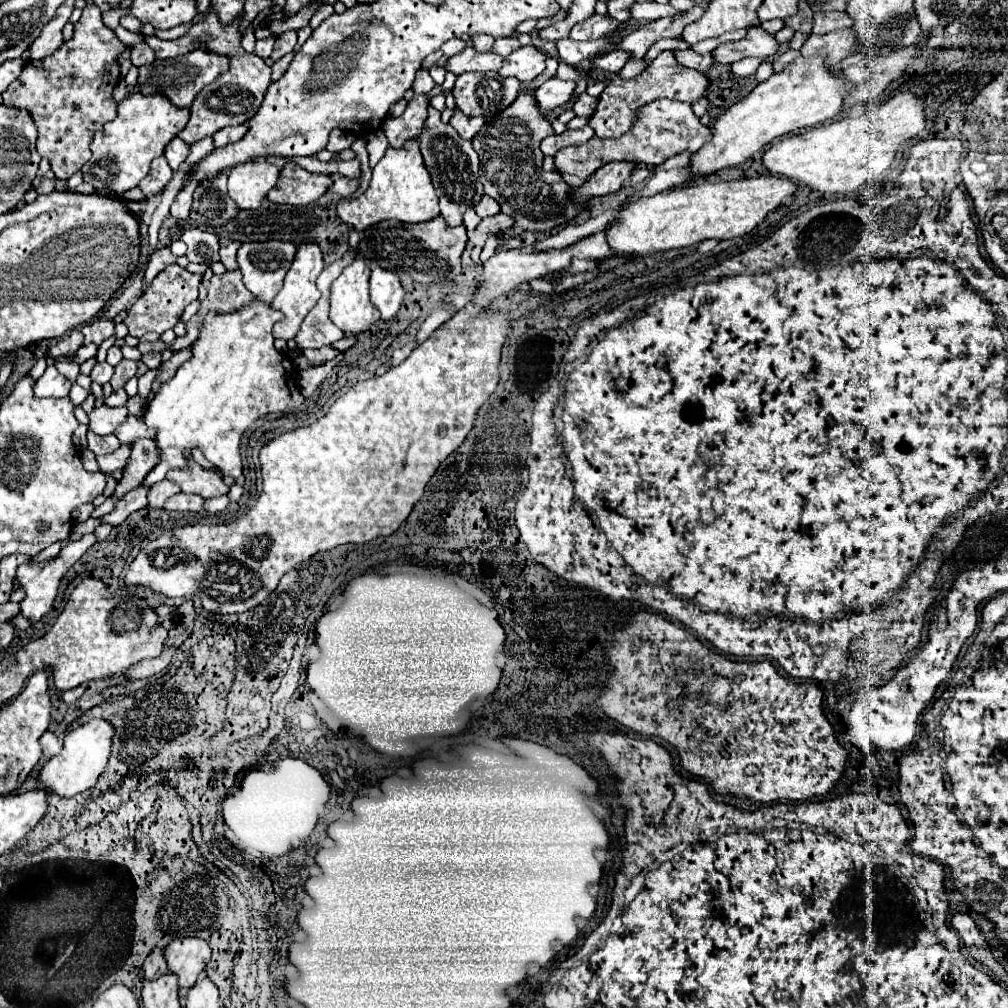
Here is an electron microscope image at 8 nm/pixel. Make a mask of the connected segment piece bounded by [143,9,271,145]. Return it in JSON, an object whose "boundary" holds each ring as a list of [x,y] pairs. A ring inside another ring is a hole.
{"boundary":[[[209,9],[209,15],[205,21],[195,23],[189,33],[185,37],[179,37],[175,41],[161,41],[155,35],[143,35],[145,43],[155,51],[157,59],[171,59],[171,57],[179,57],[179,55],[187,55],[193,49],[199,49],[199,45],[203,43],[205,51],[209,53],[219,53],[225,55],[229,59],[229,69],[225,73],[221,73],[215,83],[207,85],[201,95],[197,95],[195,103],[193,103],[193,111],[191,111],[191,119],[185,125],[185,129],[179,133],[179,137],[185,143],[195,143],[203,137],[213,135],[215,131],[229,127],[229,125],[241,125],[245,121],[249,121],[251,117],[255,117],[257,109],[261,107],[263,95],[271,83],[271,67],[265,65],[263,59],[259,59],[253,53],[247,53],[241,47],[241,35],[237,31],[237,23],[235,27],[229,27],[227,31],[223,31],[223,27],[219,27],[219,19],[215,19],[215,13]]]}

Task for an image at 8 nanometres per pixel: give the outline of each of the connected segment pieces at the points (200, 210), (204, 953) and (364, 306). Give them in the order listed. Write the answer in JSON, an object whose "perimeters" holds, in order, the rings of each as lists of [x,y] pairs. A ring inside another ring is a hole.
{"perimeters":[[[[227,171],[217,175],[213,181],[201,183],[193,195],[191,219],[197,225],[205,225],[211,229],[223,227],[227,221],[235,219],[239,207],[227,195]]],[[[183,937],[165,947],[169,971],[179,975],[179,987],[193,987],[211,959],[211,947],[205,939]]],[[[355,259],[333,281],[329,293],[329,319],[341,331],[359,335],[379,319],[379,311],[369,301],[369,275],[371,269]]]]}

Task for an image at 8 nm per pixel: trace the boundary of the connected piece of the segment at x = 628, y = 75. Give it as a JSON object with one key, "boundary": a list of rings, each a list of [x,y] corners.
{"boundary":[[[645,61],[639,63],[625,63],[625,67],[617,73],[621,79],[635,79],[639,77],[639,73],[645,69]]]}

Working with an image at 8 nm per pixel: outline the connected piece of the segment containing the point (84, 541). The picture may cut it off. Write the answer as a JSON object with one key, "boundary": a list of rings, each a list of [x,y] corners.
{"boundary":[[[89,533],[89,535],[83,535],[79,541],[65,545],[57,557],[53,557],[53,559],[49,559],[49,561],[45,561],[45,563],[37,563],[37,565],[35,565],[35,563],[23,563],[23,565],[17,569],[17,581],[19,581],[21,589],[25,591],[25,599],[19,603],[19,609],[21,609],[19,615],[25,617],[25,619],[29,619],[31,623],[37,623],[43,615],[47,615],[47,611],[51,609],[53,599],[55,599],[55,595],[57,595],[61,577],[81,559],[81,555],[83,555],[93,543],[95,543],[95,535]]]}

